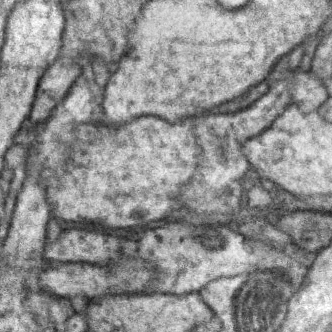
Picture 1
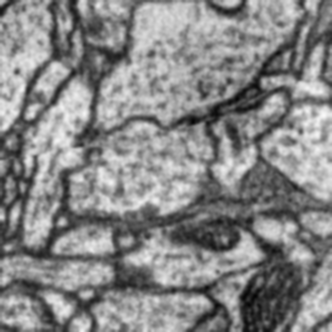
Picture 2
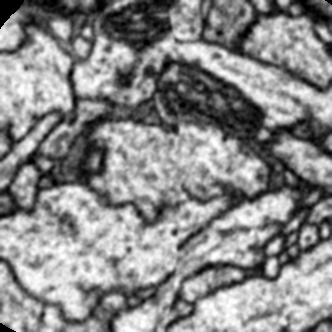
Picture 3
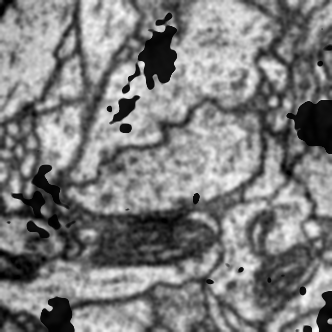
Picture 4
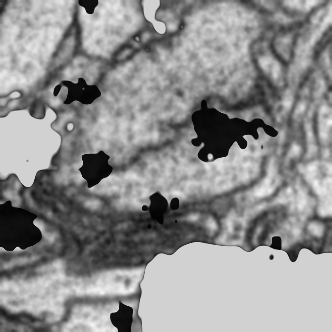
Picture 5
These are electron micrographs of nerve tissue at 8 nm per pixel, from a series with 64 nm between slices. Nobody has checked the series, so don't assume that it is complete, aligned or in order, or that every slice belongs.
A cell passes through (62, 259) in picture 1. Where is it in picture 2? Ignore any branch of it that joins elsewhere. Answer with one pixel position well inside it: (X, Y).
(93, 240)

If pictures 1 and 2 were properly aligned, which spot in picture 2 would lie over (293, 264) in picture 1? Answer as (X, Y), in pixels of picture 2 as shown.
(303, 261)

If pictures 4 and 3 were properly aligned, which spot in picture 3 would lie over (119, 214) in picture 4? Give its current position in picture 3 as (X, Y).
(231, 141)

